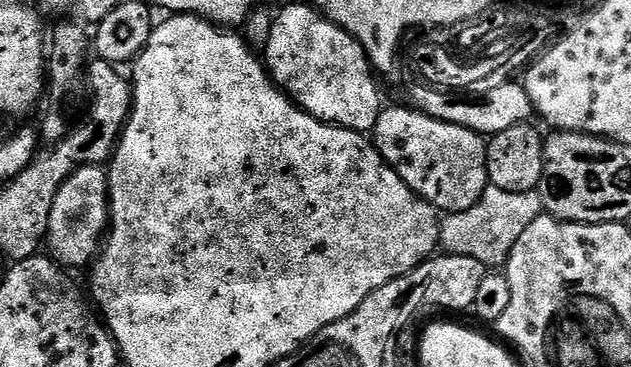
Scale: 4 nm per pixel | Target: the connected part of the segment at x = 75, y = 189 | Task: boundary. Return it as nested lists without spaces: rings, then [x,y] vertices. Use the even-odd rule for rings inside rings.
[[[78,166],[63,182],[62,188],[52,201],[51,215],[48,216],[48,232],[45,248],[48,255],[59,266],[72,270],[81,268],[96,259],[101,243],[108,229],[109,199],[108,173],[101,166]]]

